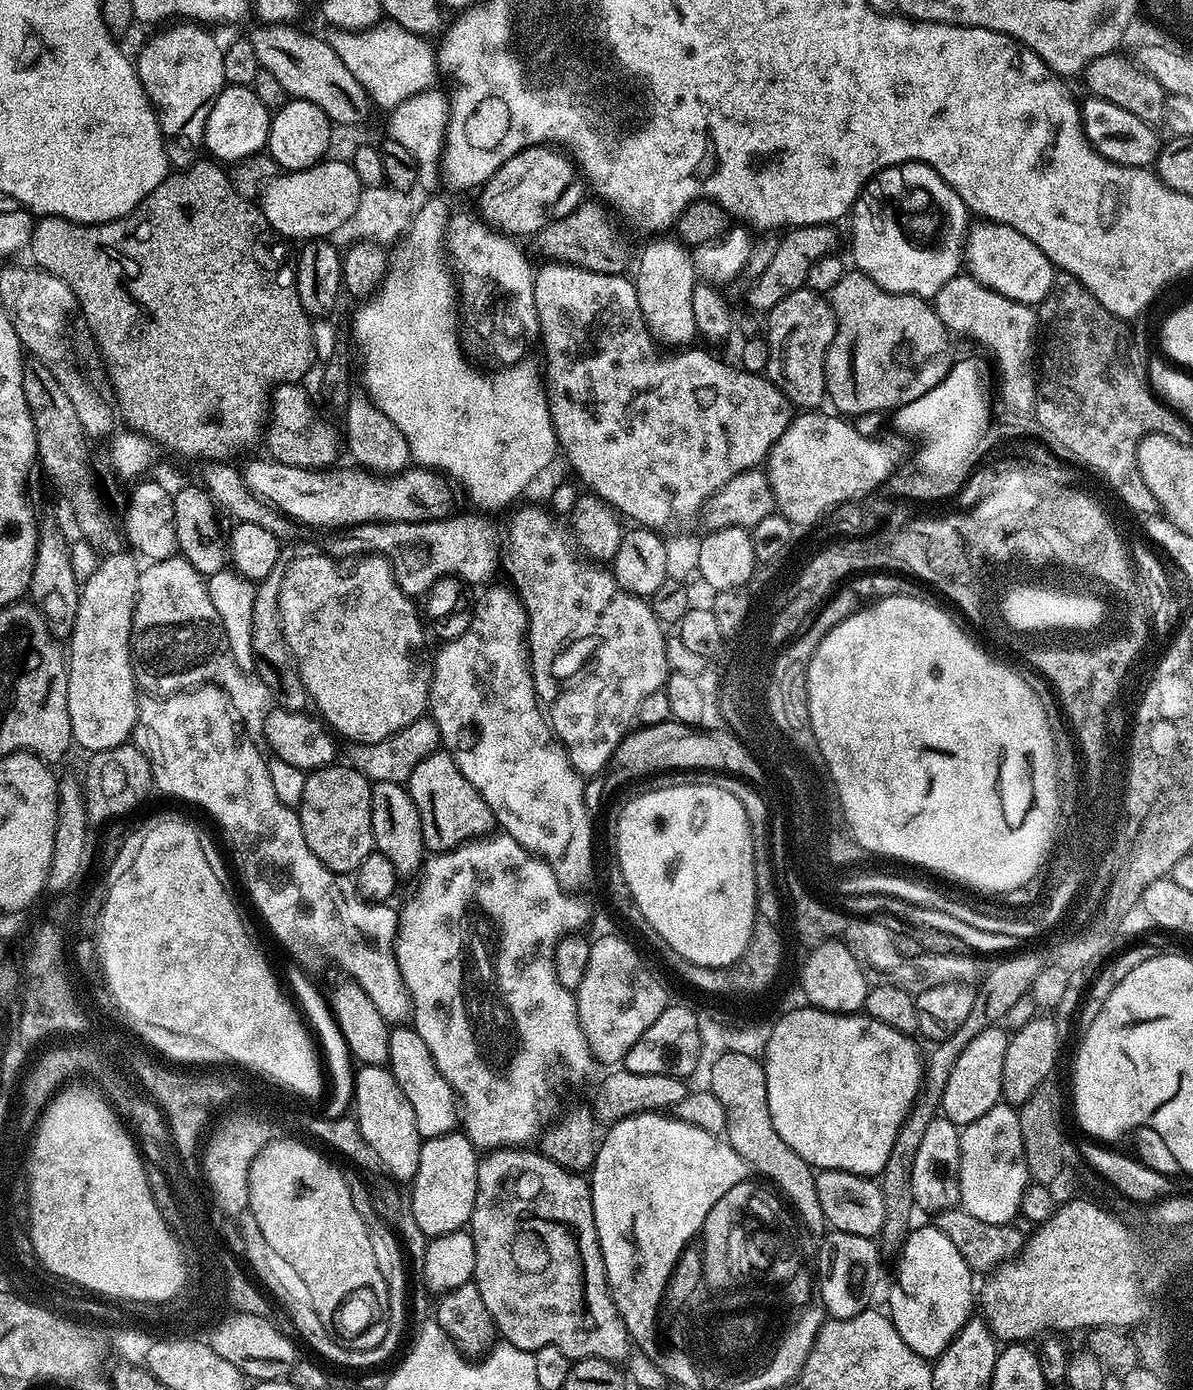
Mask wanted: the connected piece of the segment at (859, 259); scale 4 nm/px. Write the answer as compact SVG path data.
M909 162L906 164L895 164L893 168L884 168L876 176L865 184L860 192L860 198L856 201L851 213L852 220L852 260L855 271L866 274L875 284L882 286L888 292L897 292L898 294L910 294L911 296L921 296L923 300L931 301L950 282L950 278L961 275L962 257L964 255L964 242L966 233L970 227L970 213L968 207L958 198L958 194L931 168L925 164Z

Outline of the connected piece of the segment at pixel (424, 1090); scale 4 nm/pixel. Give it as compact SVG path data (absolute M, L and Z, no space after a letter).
M396 1026L390 1034L390 1054L387 1067L392 1069L398 1086L402 1086L402 1094L410 1098L410 1106L414 1106L414 1122L418 1122L418 1134L424 1140L435 1136L445 1136L448 1132L457 1131L462 1120L462 1108L458 1103L455 1090L442 1078L430 1050L426 1050L426 1042L411 1026Z

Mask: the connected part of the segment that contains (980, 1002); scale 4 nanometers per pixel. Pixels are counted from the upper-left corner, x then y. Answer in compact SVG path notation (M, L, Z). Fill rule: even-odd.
M1033 950L1020 952L1017 956L1009 955L1000 958L996 965L984 976L984 981L976 988L974 1006L970 1006L970 1014L962 1021L962 1026L950 1034L950 1038L939 1041L932 1053L927 1053L924 1066L924 1080L920 1083L920 1092L916 1096L916 1103L908 1112L908 1117L902 1122L898 1130L898 1138L894 1138L894 1146L890 1146L890 1158L886 1158L886 1166L878 1177L882 1200L885 1202L885 1221L882 1222L878 1235L878 1247L881 1253L899 1253L908 1239L910 1229L913 1227L912 1212L914 1213L914 1194L912 1193L912 1171L914 1158L918 1155L918 1145L926 1135L930 1122L937 1119L938 1109L942 1102L942 1094L946 1094L946 1082L950 1082L950 1074L954 1071L954 1062L966 1050L966 1042L971 1042L982 1030L997 1027L1003 1021L1006 1010L1018 1002L1018 998L1029 995L1032 983L1037 977L1039 960ZM1008 959L1009 960L1004 960Z

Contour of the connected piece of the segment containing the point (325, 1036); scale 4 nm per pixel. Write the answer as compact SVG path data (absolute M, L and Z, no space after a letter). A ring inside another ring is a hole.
M292 968L289 970L288 984L287 987L290 989L291 995L295 997L298 1004L298 999L300 999L300 1004L304 1007L305 1013L303 1012L303 1015L306 1017L307 1023L322 1049L322 1060L326 1065L326 1076L330 1081L330 1088L332 1084L332 1093L328 1096L328 1105L325 1106L324 1113L322 1113L323 1119L334 1121L340 1117L347 1117L354 1104L354 1061L352 1053L348 1051L346 1046L346 1038L342 1038L342 1030L338 1026L335 1014L332 1013L325 993L323 996L316 989L315 982L302 969ZM306 1015L308 1015L308 1018Z

